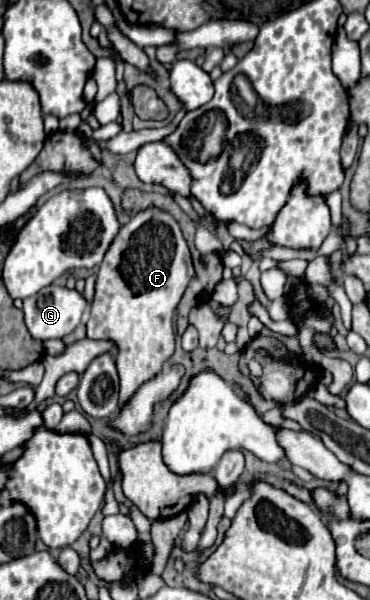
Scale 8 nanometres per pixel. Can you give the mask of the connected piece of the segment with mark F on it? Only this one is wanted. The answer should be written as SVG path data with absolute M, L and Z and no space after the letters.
M148 208L136 214L126 226L120 228L118 236L110 244L98 268L94 300L90 308L90 318L86 322L86 336L92 340L112 340L118 348L116 354L116 370L120 378L118 408L122 408L144 382L152 380L174 354L176 334L172 328L172 316L192 276L194 276L194 264L192 264L190 248L180 232L178 222L164 210Z

